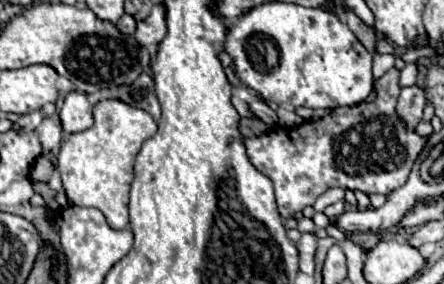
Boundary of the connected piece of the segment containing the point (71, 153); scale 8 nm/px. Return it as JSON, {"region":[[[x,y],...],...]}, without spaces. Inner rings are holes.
{"region":[[[108,98],[94,106],[94,126],[70,134],[58,154],[58,170],[68,200],[76,206],[98,208],[114,230],[128,226],[128,192],[134,172],[134,158],[144,140],[156,134],[154,118],[122,100]]]}

